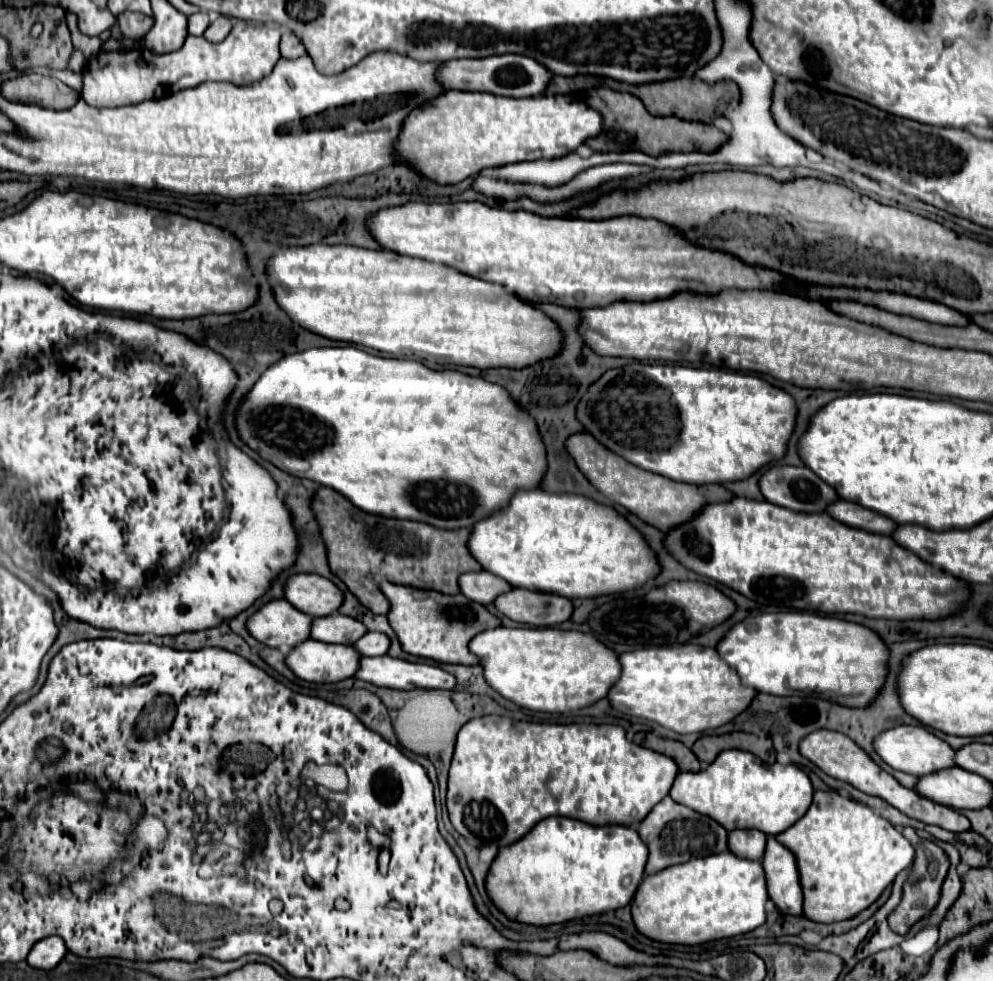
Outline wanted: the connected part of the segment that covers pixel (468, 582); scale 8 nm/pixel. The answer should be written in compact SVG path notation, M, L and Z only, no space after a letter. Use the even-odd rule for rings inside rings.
M479 571L479 573L463 573L459 577L459 587L461 593L475 601L475 603L493 603L493 599L505 591L511 589L511 585L505 579L499 579L497 575L489 571Z

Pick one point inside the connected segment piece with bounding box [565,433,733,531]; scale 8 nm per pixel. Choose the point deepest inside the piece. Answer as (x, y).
(663, 503)

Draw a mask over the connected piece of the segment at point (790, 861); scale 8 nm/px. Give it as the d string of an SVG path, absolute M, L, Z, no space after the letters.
M771 835L767 837L763 867L767 873L769 897L775 901L779 911L785 915L801 915L803 889L795 855Z

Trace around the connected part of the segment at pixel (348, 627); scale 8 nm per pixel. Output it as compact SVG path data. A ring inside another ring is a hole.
M337 611L325 617L313 617L313 623L311 623L311 637L323 643L353 645L365 633L367 629L361 621L341 615Z

